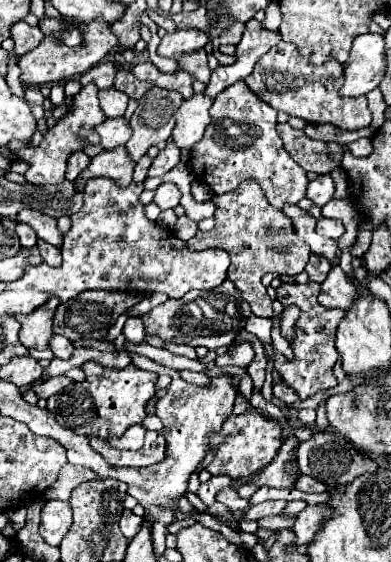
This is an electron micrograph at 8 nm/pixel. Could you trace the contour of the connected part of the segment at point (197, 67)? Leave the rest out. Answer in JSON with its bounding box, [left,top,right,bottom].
[178,49,210,83]

